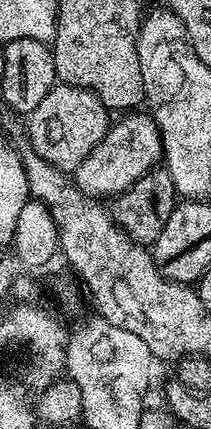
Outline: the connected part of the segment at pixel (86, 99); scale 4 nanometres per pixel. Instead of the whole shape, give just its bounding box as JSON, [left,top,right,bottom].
[27,83,110,171]

